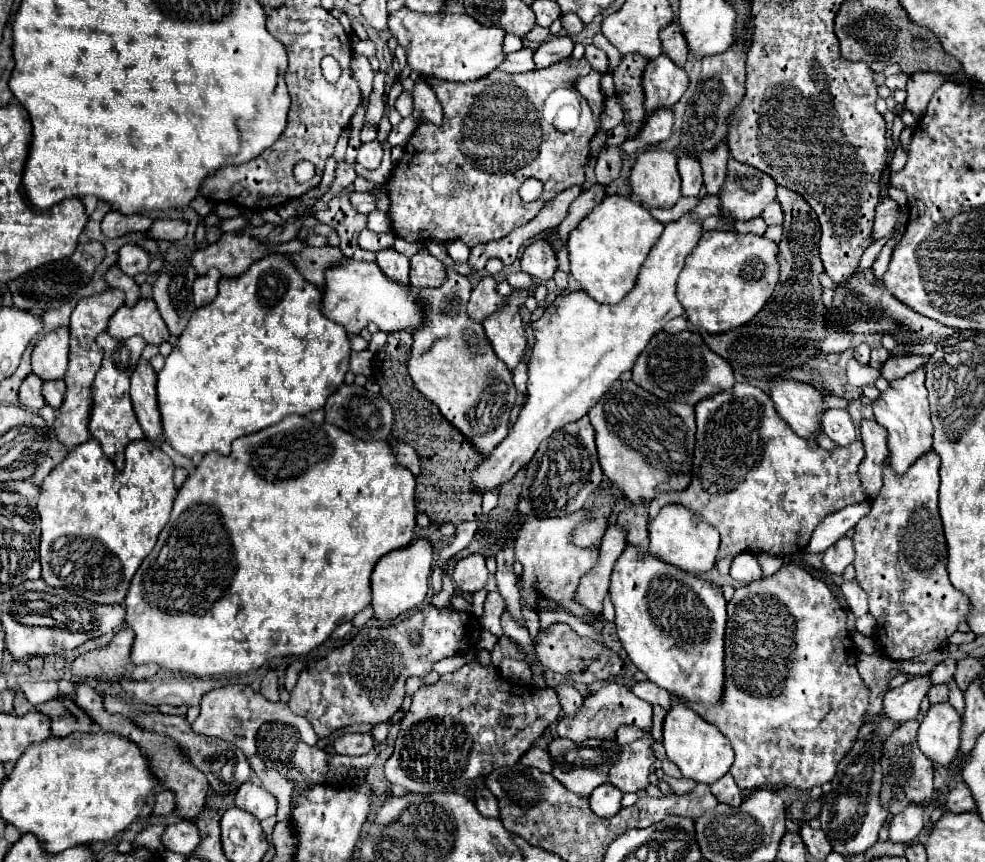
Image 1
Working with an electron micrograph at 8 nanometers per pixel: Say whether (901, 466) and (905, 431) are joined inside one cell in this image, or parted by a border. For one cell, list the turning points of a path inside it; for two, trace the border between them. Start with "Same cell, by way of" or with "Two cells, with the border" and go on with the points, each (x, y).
Same cell, by way of (901, 449)

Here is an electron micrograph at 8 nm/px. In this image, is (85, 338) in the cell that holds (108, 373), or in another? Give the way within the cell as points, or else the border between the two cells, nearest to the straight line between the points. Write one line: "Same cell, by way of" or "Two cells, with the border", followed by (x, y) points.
Two cells, with the border (90, 437), (88, 423), (92, 410), (91, 384), (93, 384), (93, 380), (101, 367), (103, 357), (103, 349), (97, 344), (96, 337), (107, 331)

